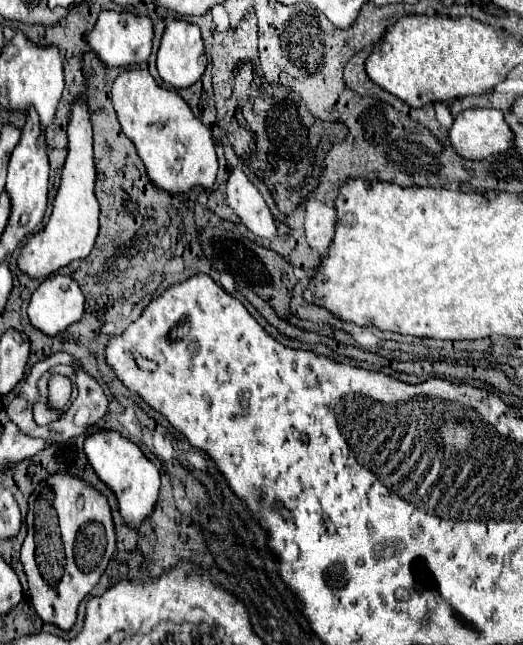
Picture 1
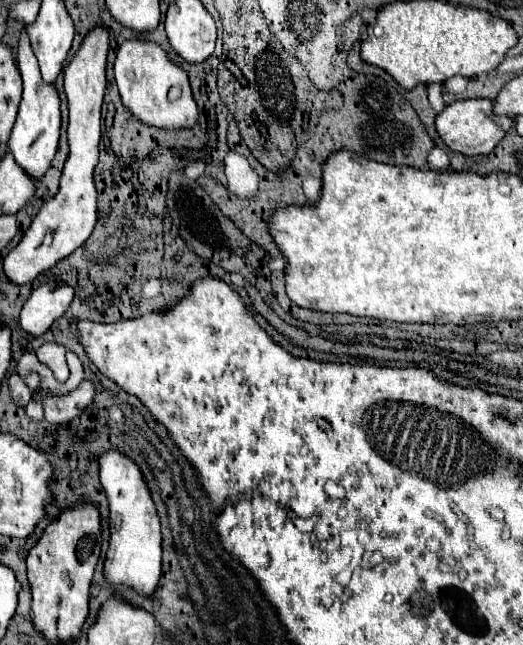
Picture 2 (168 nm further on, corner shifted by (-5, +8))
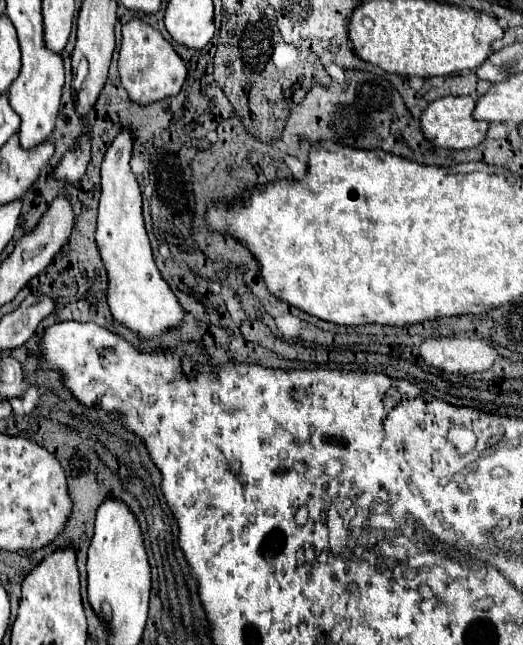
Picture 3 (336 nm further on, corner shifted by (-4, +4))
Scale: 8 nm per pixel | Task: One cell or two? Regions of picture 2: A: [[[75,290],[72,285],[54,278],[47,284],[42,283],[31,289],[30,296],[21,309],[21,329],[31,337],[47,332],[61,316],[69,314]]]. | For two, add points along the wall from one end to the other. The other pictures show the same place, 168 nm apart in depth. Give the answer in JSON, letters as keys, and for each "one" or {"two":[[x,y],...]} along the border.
{"A":"one"}

